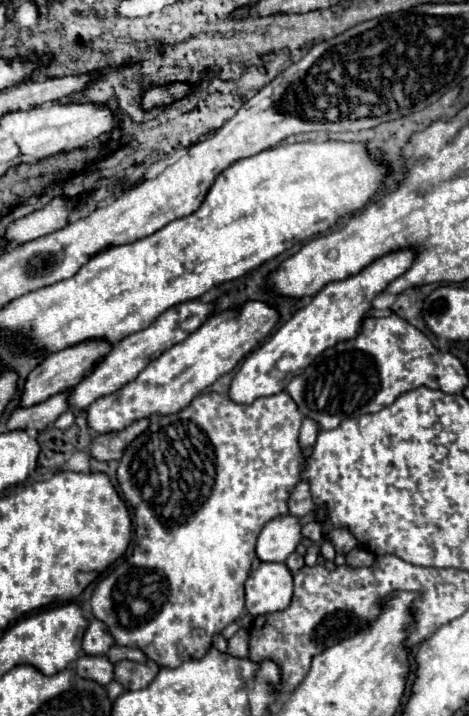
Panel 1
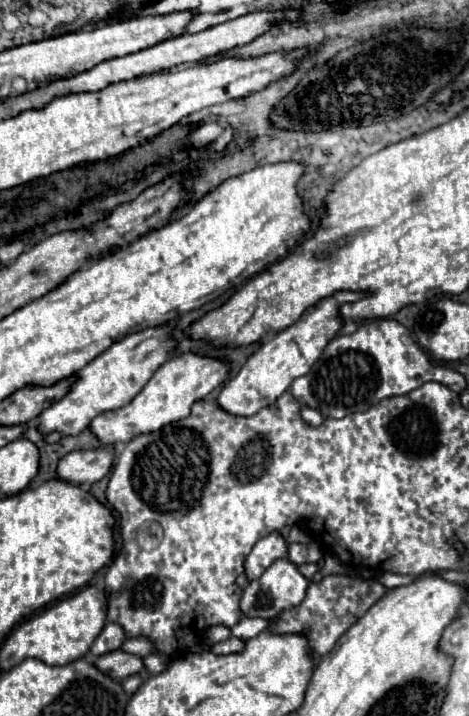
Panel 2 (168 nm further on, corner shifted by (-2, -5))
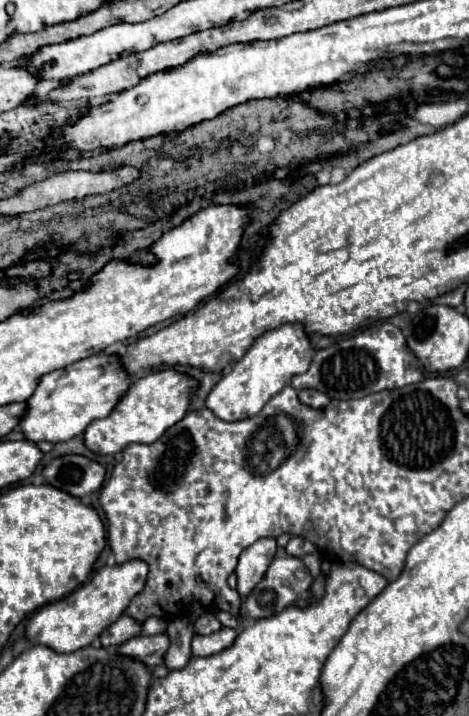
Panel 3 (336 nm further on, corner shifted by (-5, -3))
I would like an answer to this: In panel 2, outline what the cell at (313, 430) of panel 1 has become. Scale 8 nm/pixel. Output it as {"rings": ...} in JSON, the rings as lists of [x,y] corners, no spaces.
{"rings":[[[306,405],[300,409],[300,413],[302,413],[302,419],[304,419],[308,425],[320,425],[322,419],[324,419],[318,409],[312,409],[312,407],[306,407]]]}

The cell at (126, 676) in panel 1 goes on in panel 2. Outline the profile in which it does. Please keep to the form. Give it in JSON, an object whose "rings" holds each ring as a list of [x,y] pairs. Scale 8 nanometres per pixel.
{"rings":[[[140,635],[140,637],[132,637],[132,639],[128,639],[128,641],[122,645],[122,649],[124,649],[124,651],[128,651],[128,653],[134,653],[134,655],[146,657],[146,655],[150,655],[150,653],[152,653],[154,643],[152,643],[148,637]]]}

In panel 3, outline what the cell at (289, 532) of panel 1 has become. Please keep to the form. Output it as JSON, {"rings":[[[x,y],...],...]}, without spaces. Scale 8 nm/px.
{"rings":[[[273,537],[267,539],[259,539],[255,541],[251,547],[247,547],[237,563],[237,591],[243,597],[247,597],[247,593],[263,579],[269,563],[273,561],[277,551],[277,541]]]}

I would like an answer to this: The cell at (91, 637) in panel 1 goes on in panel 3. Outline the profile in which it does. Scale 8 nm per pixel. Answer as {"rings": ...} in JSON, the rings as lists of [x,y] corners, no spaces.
{"rings":[[[121,615],[113,625],[109,625],[103,633],[101,633],[101,647],[109,649],[109,647],[117,647],[133,637],[137,637],[141,631],[139,623],[133,621],[127,615]]]}

